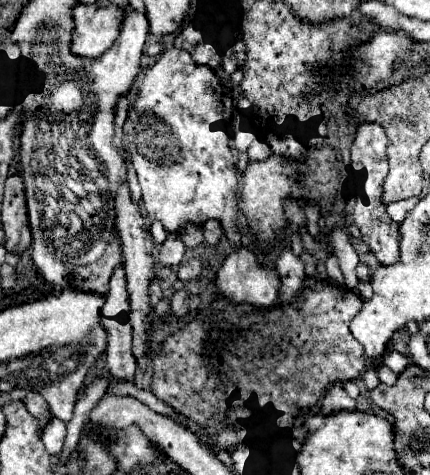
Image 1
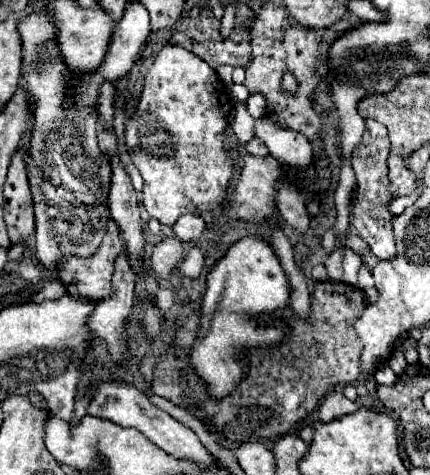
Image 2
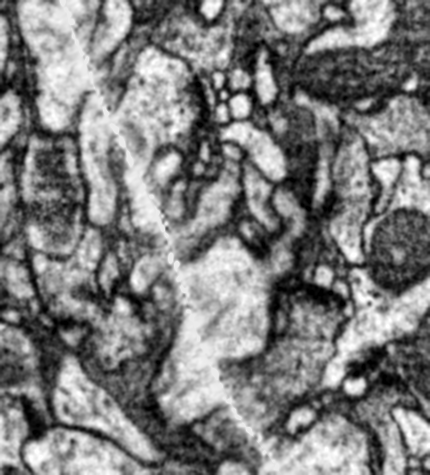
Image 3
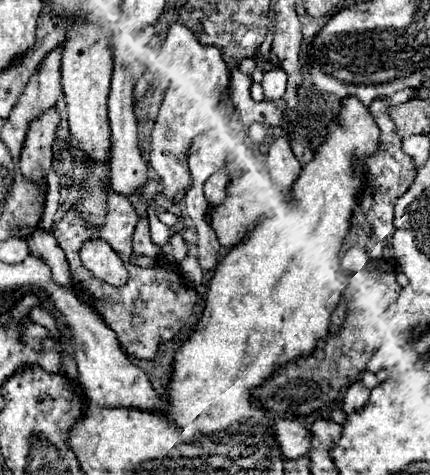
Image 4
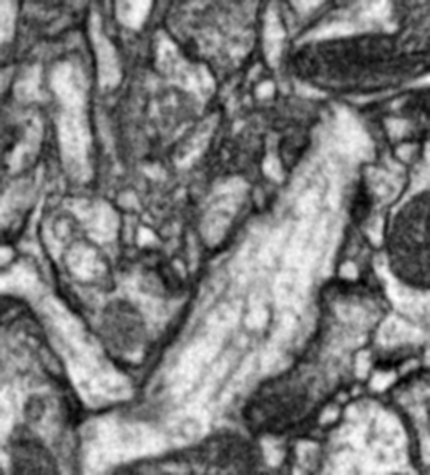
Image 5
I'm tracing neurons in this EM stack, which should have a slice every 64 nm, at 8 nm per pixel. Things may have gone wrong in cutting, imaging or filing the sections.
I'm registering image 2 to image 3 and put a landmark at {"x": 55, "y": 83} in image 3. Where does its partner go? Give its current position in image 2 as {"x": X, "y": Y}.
{"x": 67, "y": 71}

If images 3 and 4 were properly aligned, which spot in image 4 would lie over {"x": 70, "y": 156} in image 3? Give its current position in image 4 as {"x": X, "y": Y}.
{"x": 101, "y": 138}

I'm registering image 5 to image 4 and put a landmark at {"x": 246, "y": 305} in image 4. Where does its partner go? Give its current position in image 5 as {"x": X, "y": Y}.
{"x": 233, "y": 307}

